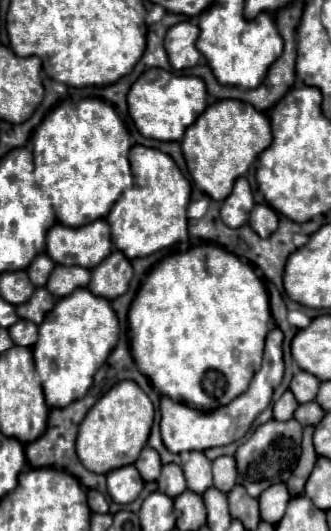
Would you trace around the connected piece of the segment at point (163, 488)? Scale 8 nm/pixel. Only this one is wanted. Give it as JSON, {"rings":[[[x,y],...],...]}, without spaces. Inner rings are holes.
{"rings":[[[165,464],[157,484],[159,484],[159,492],[163,492],[165,496],[171,496],[171,498],[175,498],[175,496],[179,496],[179,492],[187,490],[183,470],[177,464]]]}

